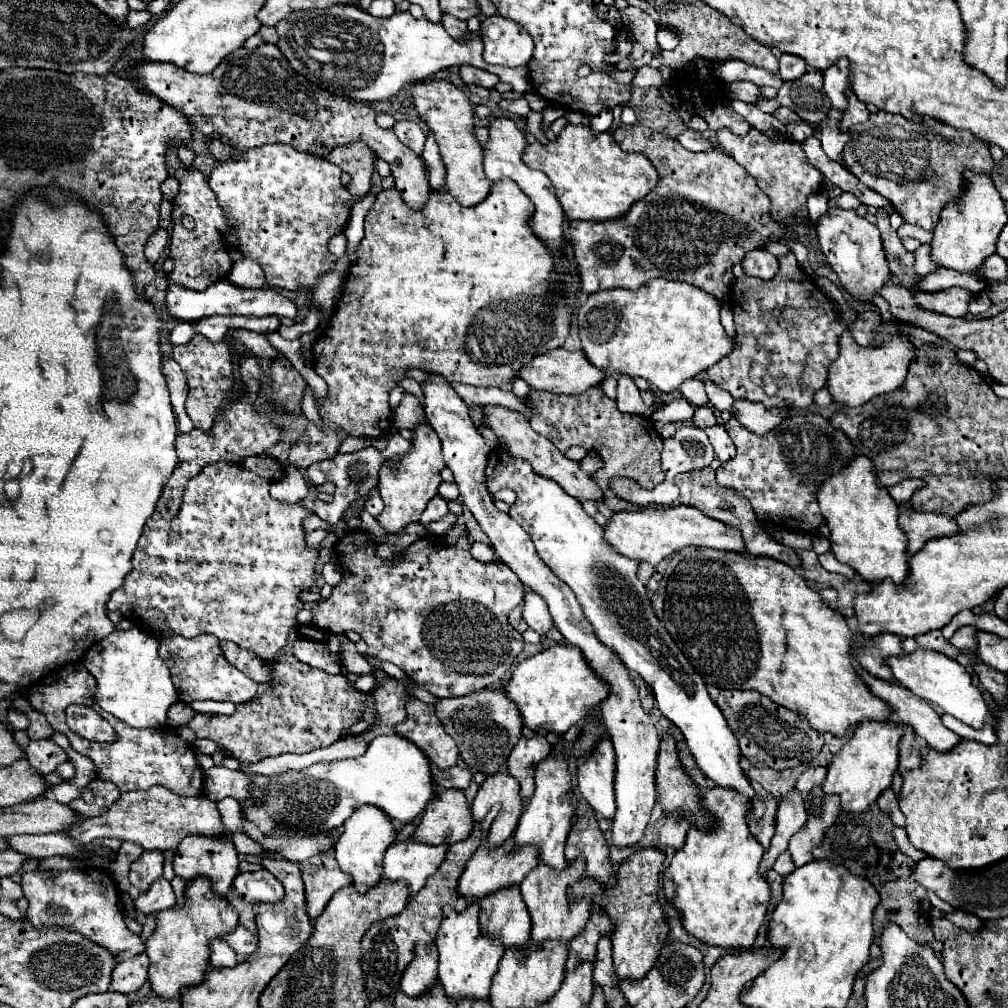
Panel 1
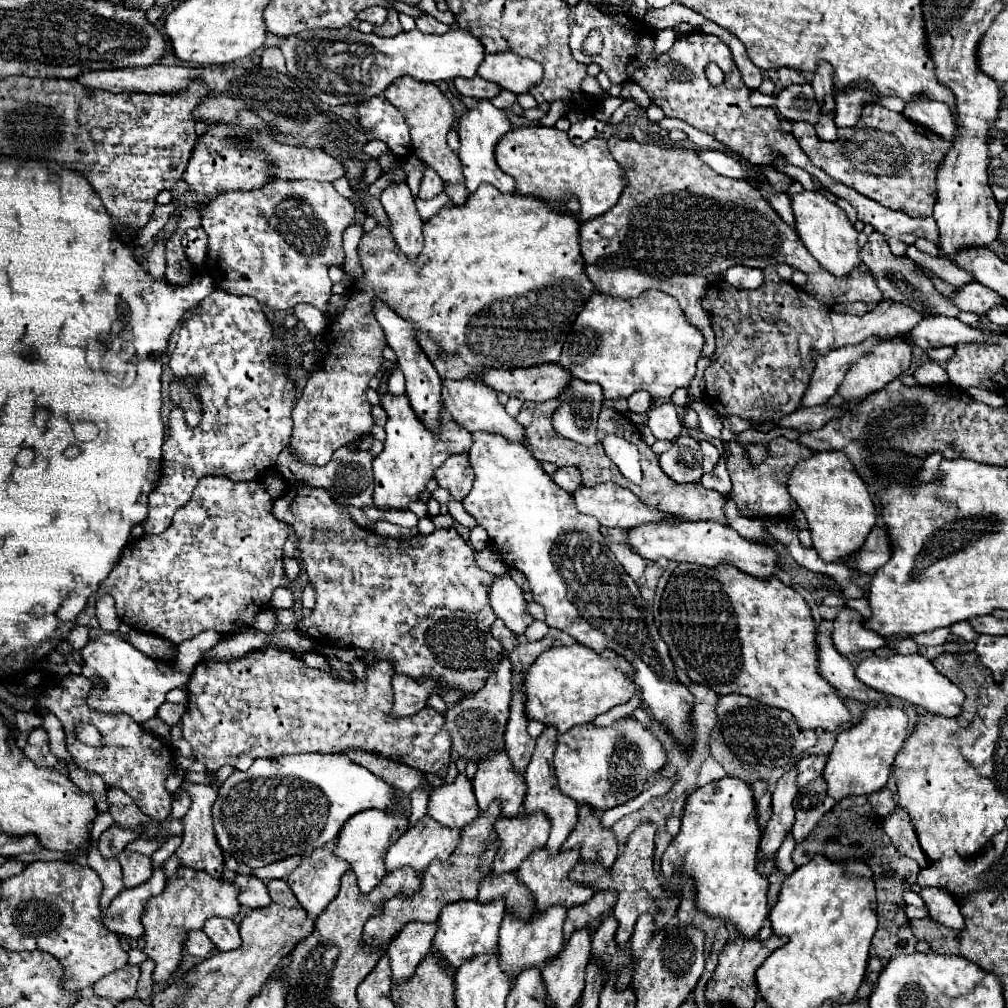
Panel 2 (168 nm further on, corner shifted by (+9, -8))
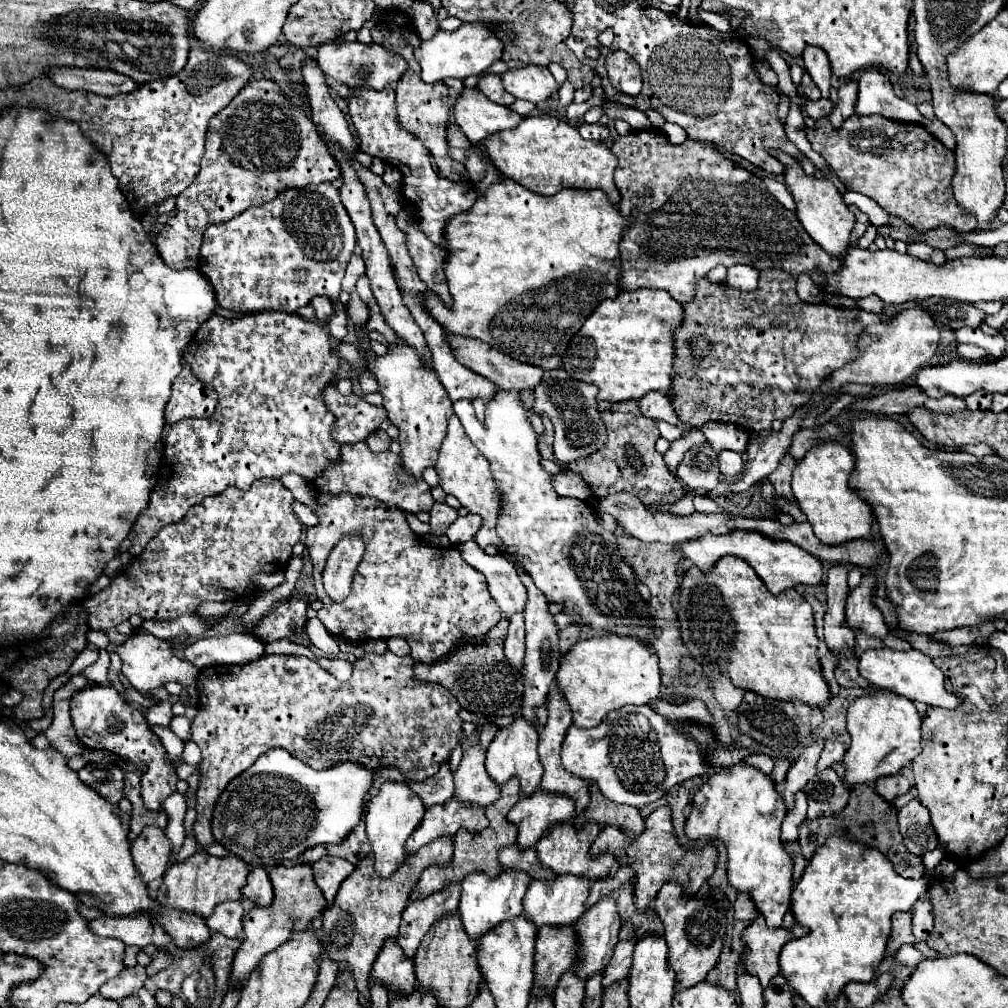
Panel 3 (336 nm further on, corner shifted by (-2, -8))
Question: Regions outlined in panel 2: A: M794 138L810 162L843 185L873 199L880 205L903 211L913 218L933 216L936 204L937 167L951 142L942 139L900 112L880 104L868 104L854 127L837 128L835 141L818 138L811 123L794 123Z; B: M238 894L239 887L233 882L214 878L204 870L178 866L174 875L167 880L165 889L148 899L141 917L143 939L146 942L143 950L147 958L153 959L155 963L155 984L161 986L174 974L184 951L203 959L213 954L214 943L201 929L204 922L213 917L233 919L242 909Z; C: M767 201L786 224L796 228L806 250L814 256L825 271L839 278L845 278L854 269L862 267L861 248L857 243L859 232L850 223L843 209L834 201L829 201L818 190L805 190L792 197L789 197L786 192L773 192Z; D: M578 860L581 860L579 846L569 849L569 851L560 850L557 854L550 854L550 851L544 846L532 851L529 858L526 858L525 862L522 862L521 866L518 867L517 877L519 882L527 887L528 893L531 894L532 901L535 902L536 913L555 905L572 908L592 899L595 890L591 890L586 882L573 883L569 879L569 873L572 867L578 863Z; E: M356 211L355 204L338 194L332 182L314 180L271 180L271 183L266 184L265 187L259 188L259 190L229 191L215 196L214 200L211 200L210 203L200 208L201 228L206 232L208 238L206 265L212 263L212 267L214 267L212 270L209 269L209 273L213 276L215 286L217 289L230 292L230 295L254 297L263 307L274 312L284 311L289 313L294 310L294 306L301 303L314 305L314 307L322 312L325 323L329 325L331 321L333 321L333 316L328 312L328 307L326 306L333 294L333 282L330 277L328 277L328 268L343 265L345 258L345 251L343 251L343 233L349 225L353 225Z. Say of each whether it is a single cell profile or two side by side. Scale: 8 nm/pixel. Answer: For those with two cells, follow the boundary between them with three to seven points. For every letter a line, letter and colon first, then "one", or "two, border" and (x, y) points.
A: one
B: two, border (200, 930), (191, 929), (185, 935), (182, 945), (184, 950)
C: two, border (790, 197), (789, 201), (795, 226)
D: one
E: one

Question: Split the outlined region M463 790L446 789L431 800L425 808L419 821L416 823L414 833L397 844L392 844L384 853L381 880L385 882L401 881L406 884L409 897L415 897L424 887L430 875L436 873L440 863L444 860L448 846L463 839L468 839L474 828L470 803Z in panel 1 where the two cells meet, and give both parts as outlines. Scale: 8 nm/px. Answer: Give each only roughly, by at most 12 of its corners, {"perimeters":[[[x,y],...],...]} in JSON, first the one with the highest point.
{"perimeters":[[[446,789],[425,808],[414,843],[453,845],[474,828],[463,790]],[[405,839],[384,853],[381,880],[415,897],[444,860],[447,844]]]}

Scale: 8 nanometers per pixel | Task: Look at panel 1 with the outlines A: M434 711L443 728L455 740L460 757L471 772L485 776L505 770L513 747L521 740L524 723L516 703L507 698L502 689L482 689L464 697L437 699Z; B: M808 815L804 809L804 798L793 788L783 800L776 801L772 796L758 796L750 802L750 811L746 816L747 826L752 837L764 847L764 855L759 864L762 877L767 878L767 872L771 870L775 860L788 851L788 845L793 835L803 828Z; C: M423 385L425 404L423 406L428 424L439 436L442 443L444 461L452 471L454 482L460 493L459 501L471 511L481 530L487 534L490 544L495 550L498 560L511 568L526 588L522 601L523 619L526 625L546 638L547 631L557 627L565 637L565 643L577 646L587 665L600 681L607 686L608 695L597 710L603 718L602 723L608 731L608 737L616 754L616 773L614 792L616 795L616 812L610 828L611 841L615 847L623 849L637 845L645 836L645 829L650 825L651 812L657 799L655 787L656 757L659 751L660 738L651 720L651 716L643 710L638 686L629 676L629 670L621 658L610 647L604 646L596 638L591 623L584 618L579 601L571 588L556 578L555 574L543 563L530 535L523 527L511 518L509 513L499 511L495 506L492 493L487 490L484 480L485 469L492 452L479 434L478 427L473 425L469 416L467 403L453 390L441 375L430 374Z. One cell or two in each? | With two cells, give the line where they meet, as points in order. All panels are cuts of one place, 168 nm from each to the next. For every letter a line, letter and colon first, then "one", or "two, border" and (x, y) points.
A: one
B: two, border (778, 801), (774, 832), (765, 850)
C: two, border (527, 589), (536, 592), (546, 603), (554, 626)

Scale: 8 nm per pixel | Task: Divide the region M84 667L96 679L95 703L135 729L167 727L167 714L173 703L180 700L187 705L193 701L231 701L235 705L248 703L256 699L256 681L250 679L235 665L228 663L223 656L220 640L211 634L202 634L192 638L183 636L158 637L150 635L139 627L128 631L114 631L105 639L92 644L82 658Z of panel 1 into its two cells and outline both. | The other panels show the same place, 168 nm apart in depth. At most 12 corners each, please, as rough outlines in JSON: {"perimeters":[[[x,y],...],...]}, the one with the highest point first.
{"perimeters":[[[133,626],[82,658],[95,703],[135,729],[179,700],[160,637]],[[211,634],[162,637],[179,700],[256,699]]]}

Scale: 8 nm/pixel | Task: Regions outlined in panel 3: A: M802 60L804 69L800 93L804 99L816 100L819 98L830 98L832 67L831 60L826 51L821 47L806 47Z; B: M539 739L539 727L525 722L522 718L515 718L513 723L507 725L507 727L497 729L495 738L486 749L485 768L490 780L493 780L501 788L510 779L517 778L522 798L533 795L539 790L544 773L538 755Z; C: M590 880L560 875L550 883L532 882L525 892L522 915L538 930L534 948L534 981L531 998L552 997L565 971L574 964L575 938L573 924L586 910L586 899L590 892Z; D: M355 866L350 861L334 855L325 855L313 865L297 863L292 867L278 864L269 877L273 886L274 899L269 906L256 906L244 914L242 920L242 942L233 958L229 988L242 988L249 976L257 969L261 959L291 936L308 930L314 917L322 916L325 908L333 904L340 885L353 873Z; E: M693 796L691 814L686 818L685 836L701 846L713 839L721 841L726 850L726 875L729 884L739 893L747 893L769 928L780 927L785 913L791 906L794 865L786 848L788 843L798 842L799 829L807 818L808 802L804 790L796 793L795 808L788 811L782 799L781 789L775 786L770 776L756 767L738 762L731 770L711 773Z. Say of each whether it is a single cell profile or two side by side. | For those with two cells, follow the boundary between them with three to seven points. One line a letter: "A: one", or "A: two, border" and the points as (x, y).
A: two, border (805, 72), (812, 78), (812, 82), (820, 91), (822, 97)
B: one
C: two, border (571, 926), (567, 928), (542, 928), (538, 930)
D: two, border (311, 865), (313, 884), (324, 896), (327, 906)
E: two, border (788, 811), (782, 819), (779, 833), (780, 840), (786, 845)

